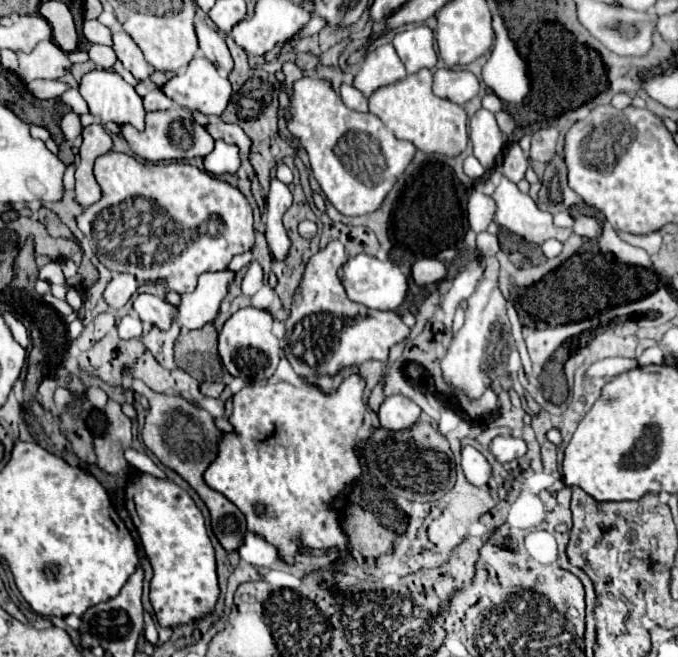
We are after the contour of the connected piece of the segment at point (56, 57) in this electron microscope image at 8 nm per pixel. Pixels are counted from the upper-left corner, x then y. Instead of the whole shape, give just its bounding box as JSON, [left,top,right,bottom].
[17,40,73,82]

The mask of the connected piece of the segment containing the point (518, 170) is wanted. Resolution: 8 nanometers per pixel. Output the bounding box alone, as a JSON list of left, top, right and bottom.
[501,144,529,182]

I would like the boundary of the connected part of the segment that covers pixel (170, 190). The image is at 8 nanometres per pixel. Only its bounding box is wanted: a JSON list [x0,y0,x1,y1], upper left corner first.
[77,152,255,294]

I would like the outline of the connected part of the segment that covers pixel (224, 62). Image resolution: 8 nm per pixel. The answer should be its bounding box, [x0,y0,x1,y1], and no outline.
[195,20,233,74]

